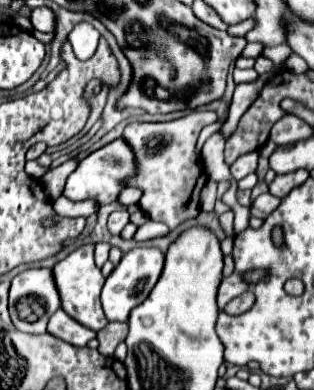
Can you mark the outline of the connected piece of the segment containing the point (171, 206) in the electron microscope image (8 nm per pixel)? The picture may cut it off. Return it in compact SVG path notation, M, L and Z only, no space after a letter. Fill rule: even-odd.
M190 111L186 117L166 121L166 123L130 123L124 131L124 139L128 141L136 171L126 179L126 187L136 187L142 191L138 207L154 221L166 223L170 229L176 229L184 221L196 219L200 215L200 197L198 193L206 185L208 177L204 175L202 155L196 151L196 141L202 127L216 123L218 115L214 111ZM152 147L156 151L152 151ZM196 189L196 197L192 197Z

